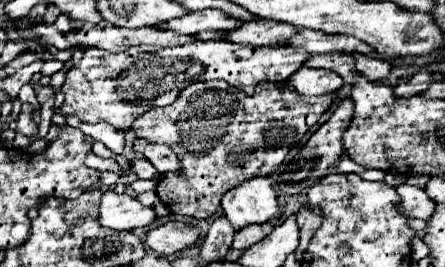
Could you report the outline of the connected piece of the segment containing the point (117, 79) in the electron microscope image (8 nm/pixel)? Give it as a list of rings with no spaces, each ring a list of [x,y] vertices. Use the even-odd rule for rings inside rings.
[[[194,41],[182,47],[168,47],[168,57],[162,51],[144,53],[140,47],[128,47],[120,53],[88,47],[80,59],[80,67],[66,73],[66,83],[62,85],[66,99],[62,109],[76,115],[80,121],[106,121],[120,131],[128,131],[140,115],[150,111],[150,107],[170,105],[190,83],[224,79],[232,87],[252,95],[254,87],[262,81],[282,83],[290,79],[290,75],[294,75],[306,59],[310,59],[308,51],[294,51],[290,47],[282,47],[282,43],[270,47],[250,47],[230,41]]]

